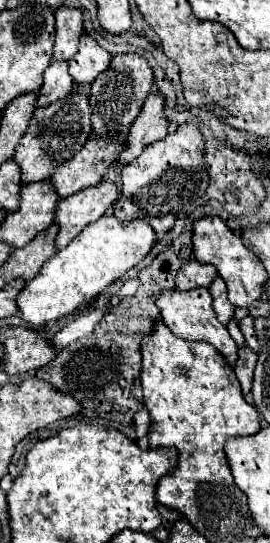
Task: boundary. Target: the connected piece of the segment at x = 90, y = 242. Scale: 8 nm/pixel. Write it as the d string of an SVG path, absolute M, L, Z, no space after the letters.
M111 213L103 215L99 221L87 225L65 249L57 251L55 257L41 267L39 275L23 287L17 297L17 307L23 321L31 327L41 327L49 321L71 315L137 265L151 251L153 243L155 233L147 223L119 223Z

